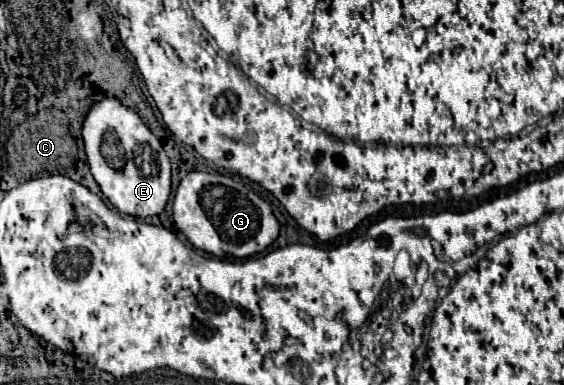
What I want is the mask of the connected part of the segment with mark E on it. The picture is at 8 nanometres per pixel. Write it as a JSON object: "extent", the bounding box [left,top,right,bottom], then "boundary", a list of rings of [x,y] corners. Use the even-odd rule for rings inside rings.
{"extent":[82,96,170,218],"boundary":[[[106,96],[104,100],[92,104],[88,116],[84,116],[82,122],[82,140],[92,176],[118,212],[146,218],[164,210],[170,198],[170,160],[162,148],[162,142],[150,132],[150,128],[132,108],[120,104],[116,96]],[[106,132],[114,132],[116,140],[120,142],[124,156],[120,168],[112,166],[112,162],[102,156],[102,142]]]}

